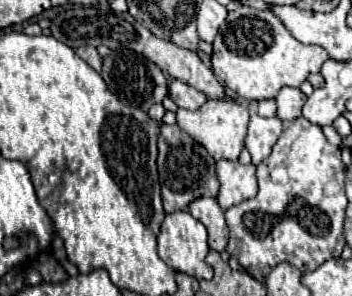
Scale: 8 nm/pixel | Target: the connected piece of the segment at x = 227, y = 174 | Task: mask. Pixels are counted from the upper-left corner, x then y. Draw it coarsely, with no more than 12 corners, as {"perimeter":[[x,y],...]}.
{"perimeter":[[218,160],[216,200],[222,210],[254,198],[254,164]]}

